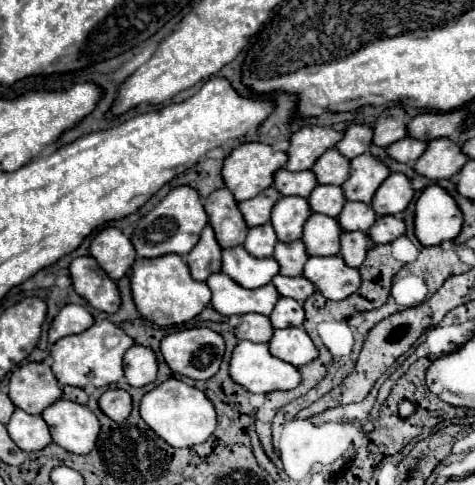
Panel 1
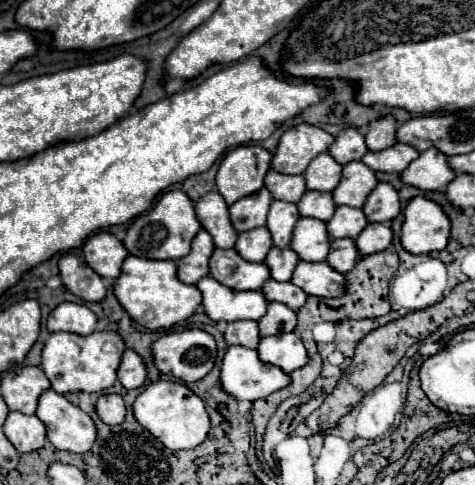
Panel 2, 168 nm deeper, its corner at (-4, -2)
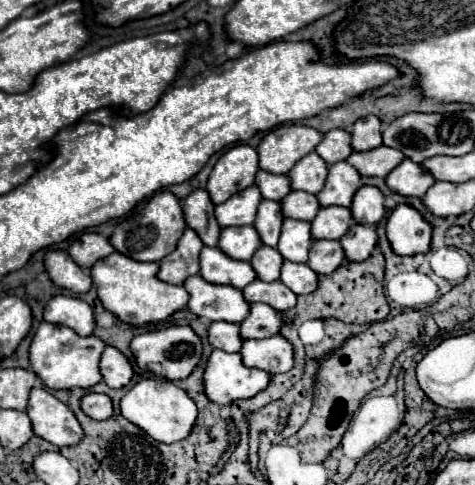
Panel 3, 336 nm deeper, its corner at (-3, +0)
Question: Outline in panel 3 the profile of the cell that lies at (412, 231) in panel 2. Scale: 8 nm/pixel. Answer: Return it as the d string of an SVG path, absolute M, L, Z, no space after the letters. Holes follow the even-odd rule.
M400 204L388 218L386 236L392 250L400 256L416 256L420 252L426 254L432 244L432 226L416 208Z

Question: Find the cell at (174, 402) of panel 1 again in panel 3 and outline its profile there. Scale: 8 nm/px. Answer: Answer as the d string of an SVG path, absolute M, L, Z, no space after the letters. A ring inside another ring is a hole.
M162 378L140 380L120 400L120 410L122 410L122 416L126 416L126 420L140 426L148 436L152 436L154 440L164 442L164 444L186 440L198 418L198 408L194 404L194 400L182 388L178 388L176 384L162 380Z

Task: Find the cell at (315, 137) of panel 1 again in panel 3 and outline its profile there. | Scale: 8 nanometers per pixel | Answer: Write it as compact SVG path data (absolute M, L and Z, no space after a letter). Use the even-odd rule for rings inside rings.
M288 124L274 128L258 146L260 168L272 174L288 174L292 166L310 154L322 140L322 134L306 124Z

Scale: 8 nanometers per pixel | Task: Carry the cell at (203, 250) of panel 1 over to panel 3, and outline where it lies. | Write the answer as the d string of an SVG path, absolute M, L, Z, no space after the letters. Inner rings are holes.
M186 228L182 240L178 242L178 248L160 260L160 272L158 278L168 284L182 284L188 276L194 276L200 272L200 250L204 248L200 236Z

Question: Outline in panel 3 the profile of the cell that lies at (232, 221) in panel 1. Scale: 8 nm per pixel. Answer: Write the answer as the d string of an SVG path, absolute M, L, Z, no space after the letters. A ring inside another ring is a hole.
M194 190L184 202L184 216L186 224L196 230L196 234L202 238L206 246L218 246L222 228L218 226L218 220L214 216L214 204L206 190Z

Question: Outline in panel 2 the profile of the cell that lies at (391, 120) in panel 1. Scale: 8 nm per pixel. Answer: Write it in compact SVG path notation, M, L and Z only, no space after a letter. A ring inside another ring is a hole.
M383 116L383 118L369 122L369 132L365 134L367 148L371 152L379 152L379 150L393 146L397 142L395 130L397 130L397 122L393 116Z

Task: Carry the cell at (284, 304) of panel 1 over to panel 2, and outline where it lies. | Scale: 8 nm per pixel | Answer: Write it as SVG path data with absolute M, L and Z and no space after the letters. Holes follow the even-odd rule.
M269 302L263 318L257 320L259 336L275 336L281 332L293 332L297 326L297 314L281 302Z

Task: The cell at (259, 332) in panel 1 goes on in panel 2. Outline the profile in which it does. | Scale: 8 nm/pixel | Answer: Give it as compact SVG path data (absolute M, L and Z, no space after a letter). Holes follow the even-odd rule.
M241 320L241 322L227 324L225 342L229 346L235 344L235 346L245 346L245 348L257 348L257 344L259 344L257 322L253 322L253 320Z

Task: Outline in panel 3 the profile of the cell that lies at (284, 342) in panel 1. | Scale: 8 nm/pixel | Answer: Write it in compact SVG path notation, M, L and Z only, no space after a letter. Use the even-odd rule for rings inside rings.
M282 334L264 340L244 340L240 354L246 366L260 368L270 374L294 368L294 348Z

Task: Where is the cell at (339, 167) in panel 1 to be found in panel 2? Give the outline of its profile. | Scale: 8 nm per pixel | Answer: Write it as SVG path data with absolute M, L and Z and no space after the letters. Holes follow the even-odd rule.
M327 152L315 156L305 170L307 190L333 192L335 186L339 184L339 178L341 178L341 166Z

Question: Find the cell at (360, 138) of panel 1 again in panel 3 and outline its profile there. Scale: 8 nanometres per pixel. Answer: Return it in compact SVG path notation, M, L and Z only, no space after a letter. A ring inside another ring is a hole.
M330 130L328 134L324 134L322 142L316 146L316 152L328 162L328 164L336 164L340 160L346 160L354 148L352 148L352 134L346 130Z

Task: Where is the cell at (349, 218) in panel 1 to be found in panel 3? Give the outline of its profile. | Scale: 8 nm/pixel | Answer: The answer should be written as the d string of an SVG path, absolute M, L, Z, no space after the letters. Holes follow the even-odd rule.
M328 206L320 208L318 216L312 220L312 236L316 240L340 240L348 228L352 226L352 212L350 208L342 206Z

